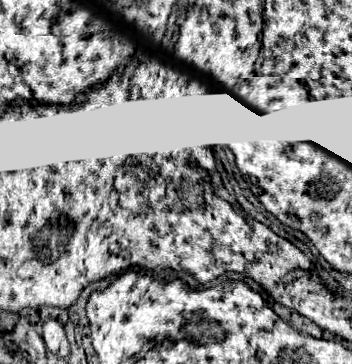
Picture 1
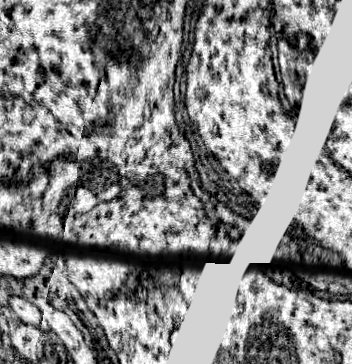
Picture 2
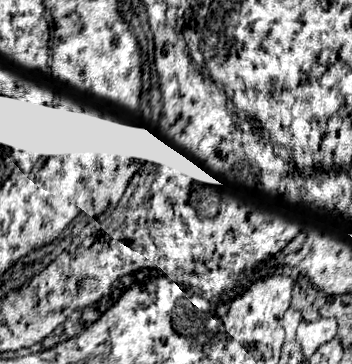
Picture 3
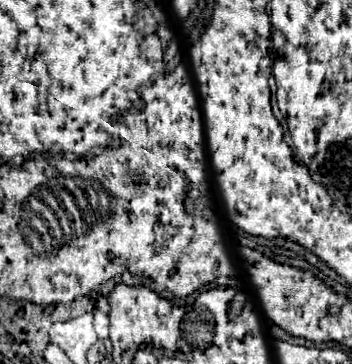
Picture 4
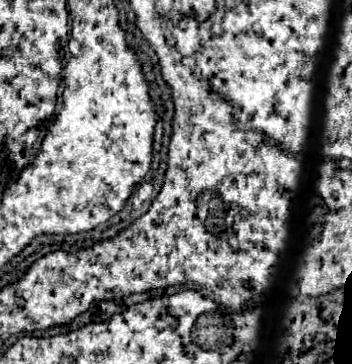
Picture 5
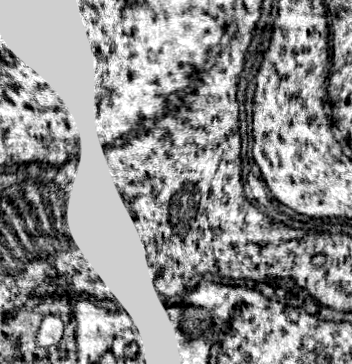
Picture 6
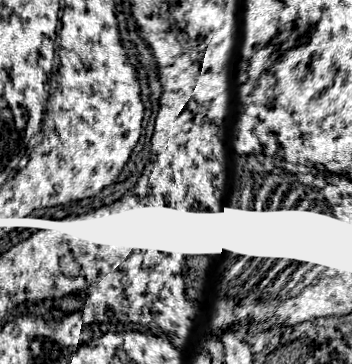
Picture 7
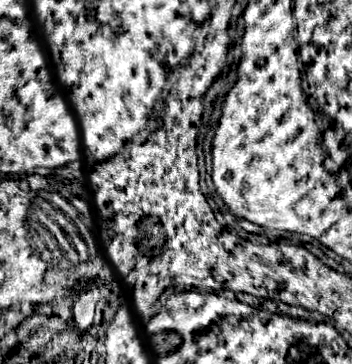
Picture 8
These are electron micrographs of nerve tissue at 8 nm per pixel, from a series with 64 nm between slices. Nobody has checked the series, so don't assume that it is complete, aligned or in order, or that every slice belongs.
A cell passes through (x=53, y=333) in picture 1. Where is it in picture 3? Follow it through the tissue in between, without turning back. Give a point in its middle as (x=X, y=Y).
(x=310, y=335)

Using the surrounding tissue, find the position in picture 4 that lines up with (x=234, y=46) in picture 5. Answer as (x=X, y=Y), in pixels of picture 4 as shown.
(x=151, y=30)

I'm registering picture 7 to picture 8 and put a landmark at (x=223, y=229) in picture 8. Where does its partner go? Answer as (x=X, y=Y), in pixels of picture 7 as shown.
(x=133, y=185)

